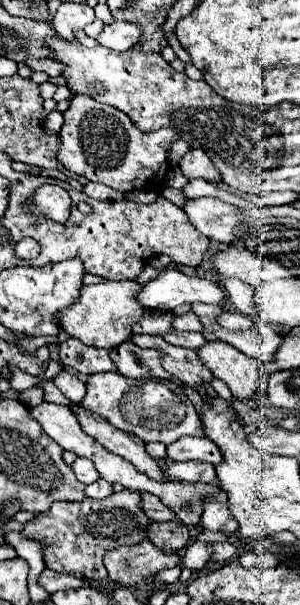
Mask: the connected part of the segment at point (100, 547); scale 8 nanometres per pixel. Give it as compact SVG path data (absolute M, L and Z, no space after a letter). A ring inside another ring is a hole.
M122 490L104 500L84 498L82 502L54 502L48 512L38 514L34 520L30 520L24 526L22 534L44 544L46 568L98 582L108 576L102 562L104 554L112 548L146 540L148 522L150 520L140 508L140 492Z

